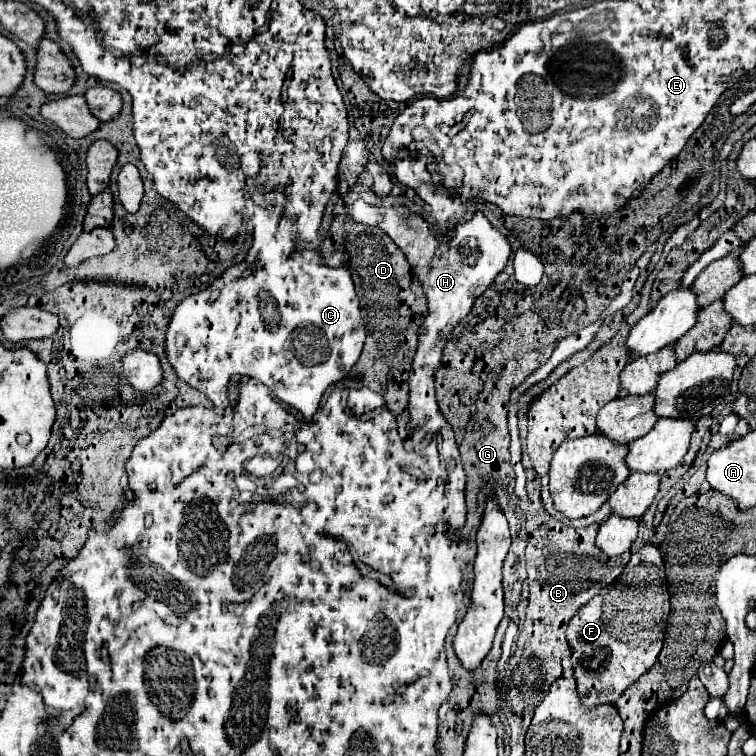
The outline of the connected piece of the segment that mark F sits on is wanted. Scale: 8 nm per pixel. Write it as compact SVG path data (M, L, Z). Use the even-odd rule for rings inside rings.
M647 542L631 556L623 574L581 606L569 620L567 642L573 650L571 662L583 706L615 704L623 690L655 664L663 646L667 616L669 588L663 556L659 546Z

